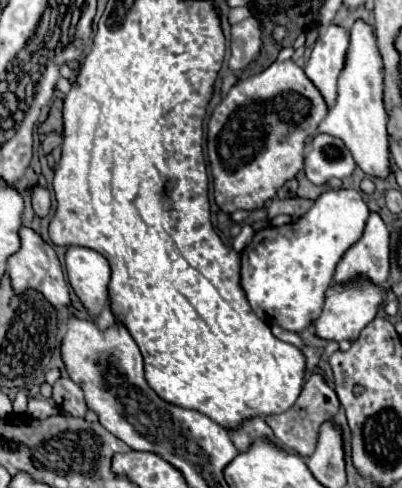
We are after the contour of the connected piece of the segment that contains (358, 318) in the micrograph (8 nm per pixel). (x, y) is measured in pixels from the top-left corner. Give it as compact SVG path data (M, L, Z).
M362 275L348 279L346 283L332 283L324 293L324 305L320 315L312 321L314 335L326 341L356 341L360 331L376 317L378 309L384 305L386 289Z

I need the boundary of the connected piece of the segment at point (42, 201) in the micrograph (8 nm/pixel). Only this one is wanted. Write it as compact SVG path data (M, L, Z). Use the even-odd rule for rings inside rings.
M34 187L32 191L32 209L38 217L46 217L50 213L50 193L42 187Z

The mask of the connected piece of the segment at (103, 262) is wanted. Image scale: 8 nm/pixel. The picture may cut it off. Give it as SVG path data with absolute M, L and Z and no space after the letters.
M88 247L66 249L66 273L74 293L92 317L98 317L108 301L110 265L104 255Z

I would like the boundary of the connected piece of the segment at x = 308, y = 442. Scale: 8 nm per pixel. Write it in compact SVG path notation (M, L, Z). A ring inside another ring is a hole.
M312 375L304 383L302 393L300 393L300 399L294 403L294 407L290 407L284 415L270 415L270 417L266 417L266 423L272 427L274 435L278 437L278 441L284 447L294 449L302 457L308 457L316 449L320 425L326 423L326 421L332 421L336 417L338 409L340 409L340 401L338 401L334 389L322 379L322 375Z

